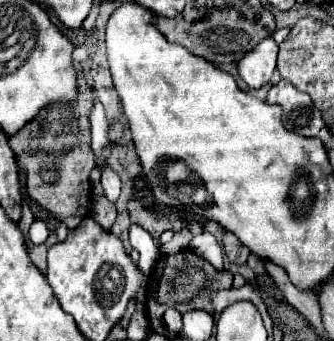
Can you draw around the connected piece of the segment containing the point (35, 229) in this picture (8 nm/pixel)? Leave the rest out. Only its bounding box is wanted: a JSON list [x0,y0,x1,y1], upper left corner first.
[30,219,48,245]

